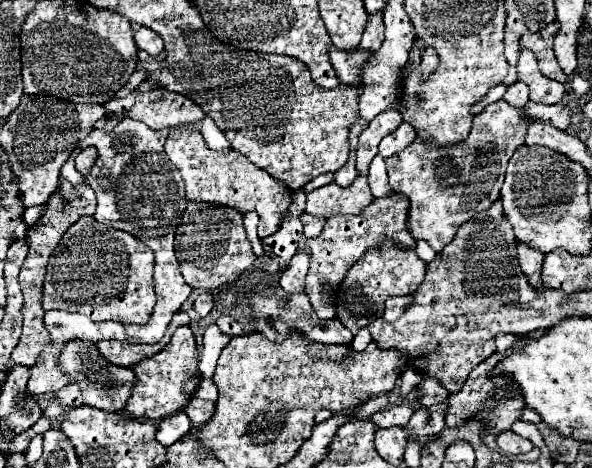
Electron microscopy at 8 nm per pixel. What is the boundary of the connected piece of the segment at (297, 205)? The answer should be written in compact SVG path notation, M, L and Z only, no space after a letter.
M297 189L293 193L293 205L289 207L289 213L285 213L285 217L289 217L289 215L301 215L305 211L305 201L307 201L305 193L301 189Z

